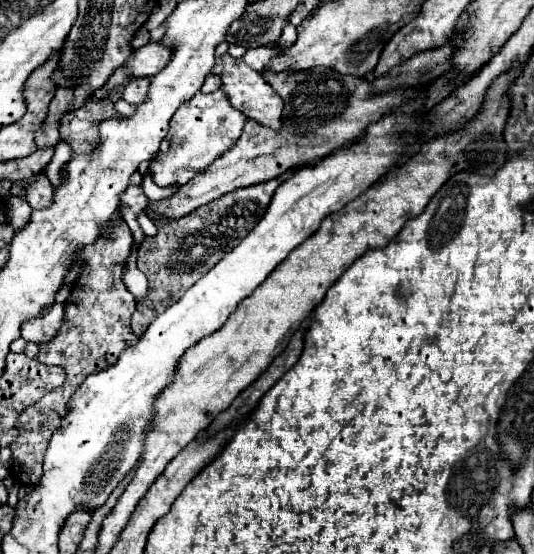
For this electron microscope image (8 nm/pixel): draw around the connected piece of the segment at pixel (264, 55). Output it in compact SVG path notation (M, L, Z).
M261 46L261 48L249 50L249 52L243 56L243 60L245 60L251 68L255 68L255 70L259 70L259 72L265 72L265 68L267 68L269 62L271 62L271 58L275 58L275 56L277 56L277 48L273 48L273 46Z

